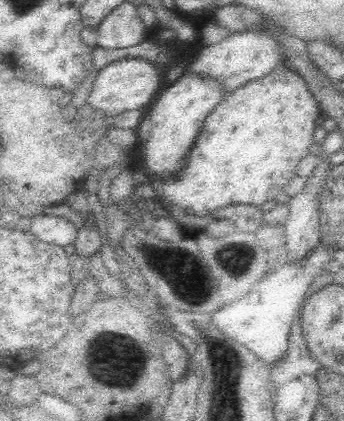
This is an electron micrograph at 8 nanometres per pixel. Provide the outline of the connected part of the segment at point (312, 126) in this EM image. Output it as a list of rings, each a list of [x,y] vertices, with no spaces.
[[[288,66],[248,82],[226,94],[206,117],[188,162],[176,176],[152,176],[158,199],[173,218],[177,214],[206,218],[226,206],[266,208],[284,194],[299,163],[316,149],[313,139],[320,115],[316,97]]]

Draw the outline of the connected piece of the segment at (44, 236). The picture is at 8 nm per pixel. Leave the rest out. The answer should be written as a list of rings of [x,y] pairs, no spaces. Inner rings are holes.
[[[46,213],[36,215],[36,218],[33,216],[26,222],[32,224],[25,226],[27,231],[32,232],[37,239],[63,247],[72,245],[79,231],[74,224],[66,224],[62,218],[47,216]]]

